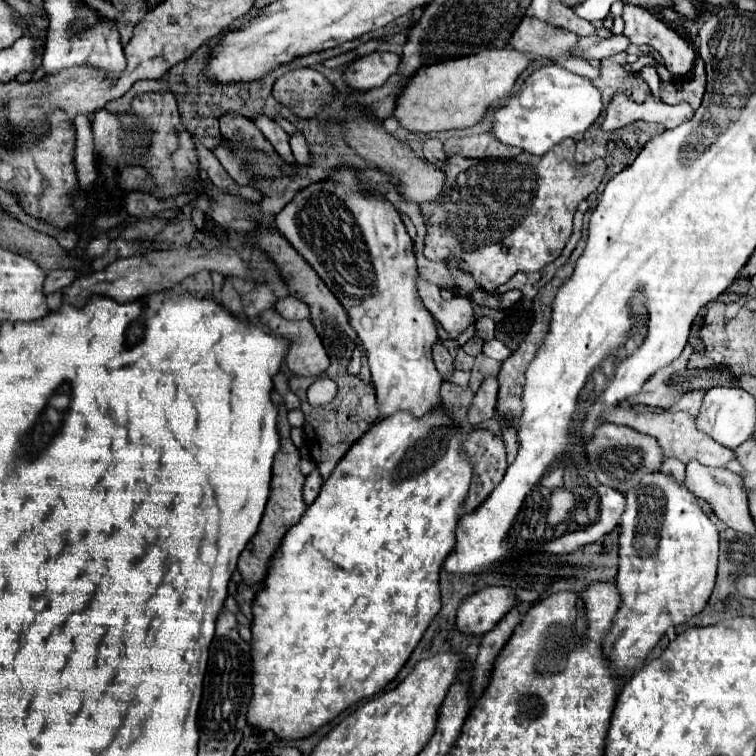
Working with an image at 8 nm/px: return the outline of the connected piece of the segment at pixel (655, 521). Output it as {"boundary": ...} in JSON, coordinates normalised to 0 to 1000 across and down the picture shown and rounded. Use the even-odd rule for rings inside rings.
{"boundary":[[[877,623],[853,628],[845,644],[827,652],[829,671],[819,692],[819,755],[816,755],[816,779],[821,784],[821,803],[813,813],[813,824],[800,845],[800,866],[811,880],[816,896],[829,896],[845,874],[869,853],[877,837],[888,827],[901,827],[917,813],[922,813],[946,774],[948,761],[948,721],[951,705],[943,689],[930,679],[925,660],[896,636],[890,628]]]}

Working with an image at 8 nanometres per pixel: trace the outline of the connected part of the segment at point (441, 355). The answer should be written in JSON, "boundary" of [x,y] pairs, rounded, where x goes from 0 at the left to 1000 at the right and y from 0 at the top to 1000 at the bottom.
{"boundary":[[[578,448],[578,456],[573,459],[573,475],[575,475],[575,483],[578,483],[578,491],[586,496],[586,499],[597,499],[602,493],[602,478],[597,472],[597,467],[583,456],[583,451]]]}

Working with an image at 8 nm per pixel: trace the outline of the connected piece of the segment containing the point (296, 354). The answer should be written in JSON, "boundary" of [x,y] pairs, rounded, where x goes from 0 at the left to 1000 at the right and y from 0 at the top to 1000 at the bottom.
{"boundary":[[[356,409],[348,411],[345,425],[353,427],[353,433],[364,443],[374,443],[385,448],[385,459],[380,467],[380,485],[390,496],[401,496],[401,499],[425,496],[435,485],[433,464],[409,422],[382,425],[372,419],[364,409]]]}

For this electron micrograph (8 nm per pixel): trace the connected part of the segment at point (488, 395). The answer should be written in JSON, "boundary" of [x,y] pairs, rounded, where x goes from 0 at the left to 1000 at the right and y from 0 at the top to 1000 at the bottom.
{"boundary":[[[652,496],[642,499],[636,507],[623,538],[620,538],[620,560],[636,560],[642,554],[649,554],[655,549],[655,536],[657,536],[657,501]]]}

